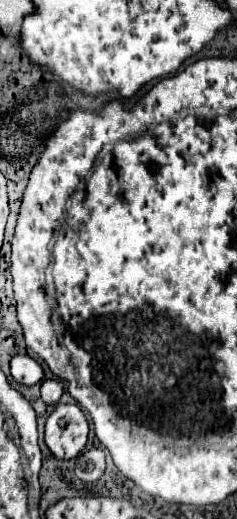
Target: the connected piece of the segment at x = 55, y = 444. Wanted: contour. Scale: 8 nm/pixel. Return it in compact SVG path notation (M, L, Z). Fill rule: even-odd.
M57 405L45 423L45 443L57 459L71 459L87 443L89 423L77 405Z

